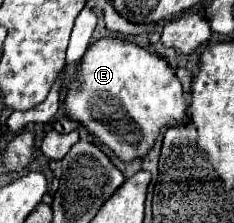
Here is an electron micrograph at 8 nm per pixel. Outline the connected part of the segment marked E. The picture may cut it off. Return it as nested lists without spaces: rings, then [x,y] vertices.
[[[105,36],[95,40],[83,54],[75,80],[63,100],[65,116],[87,128],[91,138],[107,146],[119,160],[143,158],[161,128],[185,120],[187,102],[181,82],[163,56],[157,56],[135,42]]]

